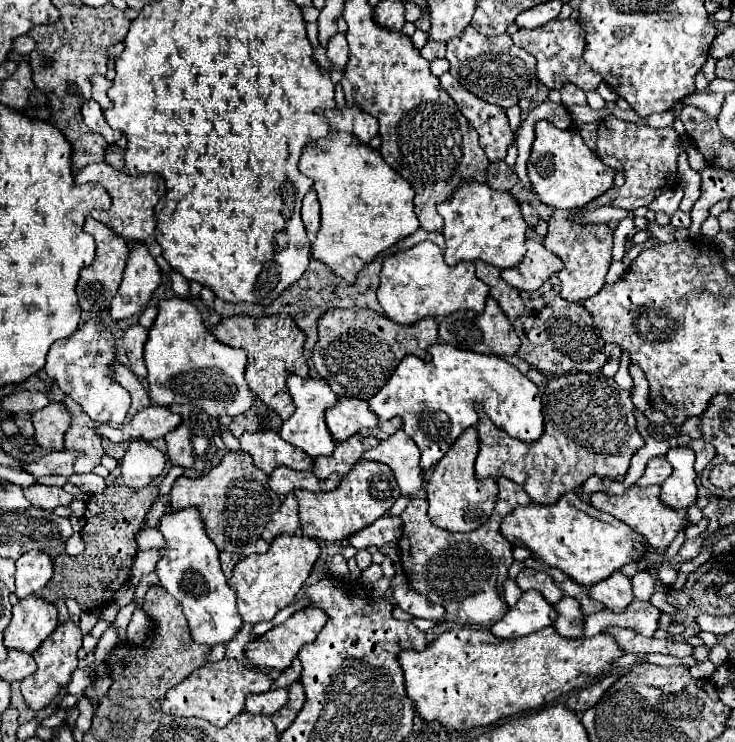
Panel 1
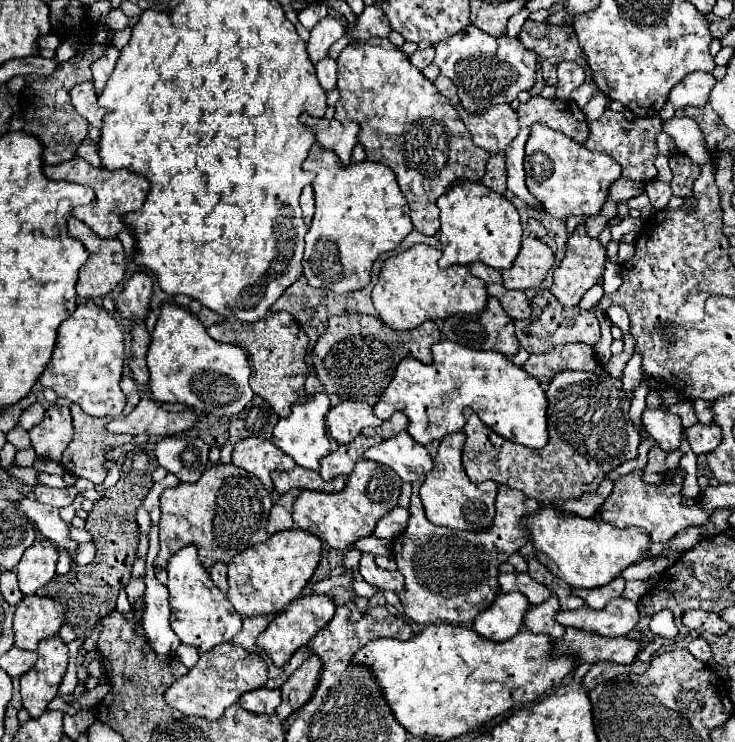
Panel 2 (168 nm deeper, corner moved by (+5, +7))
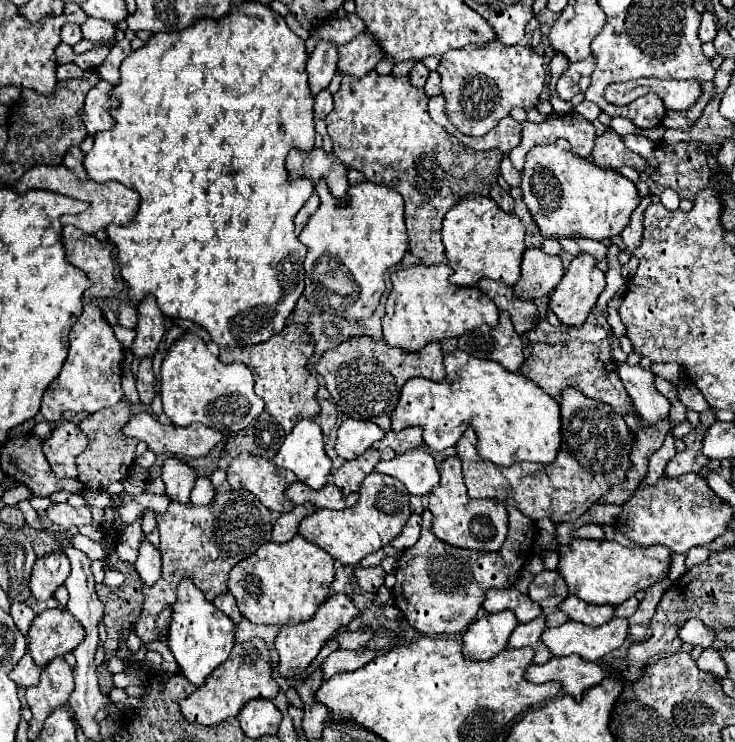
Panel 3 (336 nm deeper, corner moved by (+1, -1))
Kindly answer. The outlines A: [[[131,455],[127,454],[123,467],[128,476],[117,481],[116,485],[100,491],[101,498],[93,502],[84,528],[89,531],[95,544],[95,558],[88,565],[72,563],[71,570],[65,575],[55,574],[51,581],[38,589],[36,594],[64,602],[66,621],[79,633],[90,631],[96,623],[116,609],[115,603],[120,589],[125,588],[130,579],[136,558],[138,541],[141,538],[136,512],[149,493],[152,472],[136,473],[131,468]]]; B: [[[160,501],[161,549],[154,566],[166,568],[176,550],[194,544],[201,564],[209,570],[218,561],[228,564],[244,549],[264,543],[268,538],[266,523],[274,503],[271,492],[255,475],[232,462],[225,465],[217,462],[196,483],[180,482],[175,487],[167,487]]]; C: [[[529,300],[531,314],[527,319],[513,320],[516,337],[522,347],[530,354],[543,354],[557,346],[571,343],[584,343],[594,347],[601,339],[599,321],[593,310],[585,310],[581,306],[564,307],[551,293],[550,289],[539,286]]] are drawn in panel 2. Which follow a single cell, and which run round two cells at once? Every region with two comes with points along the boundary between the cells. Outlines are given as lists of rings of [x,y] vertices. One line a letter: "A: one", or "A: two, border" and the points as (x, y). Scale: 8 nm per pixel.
A: one
B: one
C: one

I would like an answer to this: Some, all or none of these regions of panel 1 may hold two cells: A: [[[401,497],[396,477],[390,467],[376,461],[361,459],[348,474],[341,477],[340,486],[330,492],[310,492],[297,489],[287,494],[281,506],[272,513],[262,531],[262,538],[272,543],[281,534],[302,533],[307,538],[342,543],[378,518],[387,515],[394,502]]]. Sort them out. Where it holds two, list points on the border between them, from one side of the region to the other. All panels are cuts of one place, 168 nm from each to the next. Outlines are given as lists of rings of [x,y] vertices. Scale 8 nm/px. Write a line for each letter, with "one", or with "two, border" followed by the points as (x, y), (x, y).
A: two, border (292, 493), (297, 500), (299, 531)

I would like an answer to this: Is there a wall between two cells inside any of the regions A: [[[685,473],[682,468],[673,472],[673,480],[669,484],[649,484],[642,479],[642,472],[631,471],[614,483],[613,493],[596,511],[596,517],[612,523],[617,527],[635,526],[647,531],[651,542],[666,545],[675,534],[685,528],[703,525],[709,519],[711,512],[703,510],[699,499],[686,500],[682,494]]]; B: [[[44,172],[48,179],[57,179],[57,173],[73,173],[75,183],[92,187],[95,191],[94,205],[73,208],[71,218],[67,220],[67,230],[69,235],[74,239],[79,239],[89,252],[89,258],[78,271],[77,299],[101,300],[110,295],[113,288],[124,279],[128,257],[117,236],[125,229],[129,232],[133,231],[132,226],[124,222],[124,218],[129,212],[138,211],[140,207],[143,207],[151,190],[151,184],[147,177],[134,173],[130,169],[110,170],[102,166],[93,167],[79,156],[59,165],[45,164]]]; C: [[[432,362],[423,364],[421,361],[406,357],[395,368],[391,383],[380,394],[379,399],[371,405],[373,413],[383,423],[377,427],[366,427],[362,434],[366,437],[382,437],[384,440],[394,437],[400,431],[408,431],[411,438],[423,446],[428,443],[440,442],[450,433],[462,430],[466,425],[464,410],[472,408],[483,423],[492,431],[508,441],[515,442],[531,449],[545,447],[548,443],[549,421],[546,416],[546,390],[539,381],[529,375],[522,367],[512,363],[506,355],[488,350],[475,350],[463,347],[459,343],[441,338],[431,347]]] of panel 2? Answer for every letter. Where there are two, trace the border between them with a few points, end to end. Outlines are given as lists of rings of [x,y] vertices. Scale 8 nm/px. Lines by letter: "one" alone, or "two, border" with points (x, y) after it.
A: one
B: two, border (71, 216), (78, 218), (96, 234), (104, 238), (116, 238)
C: two, border (383, 420), (393, 412), (400, 411), (408, 420), (406, 430)

